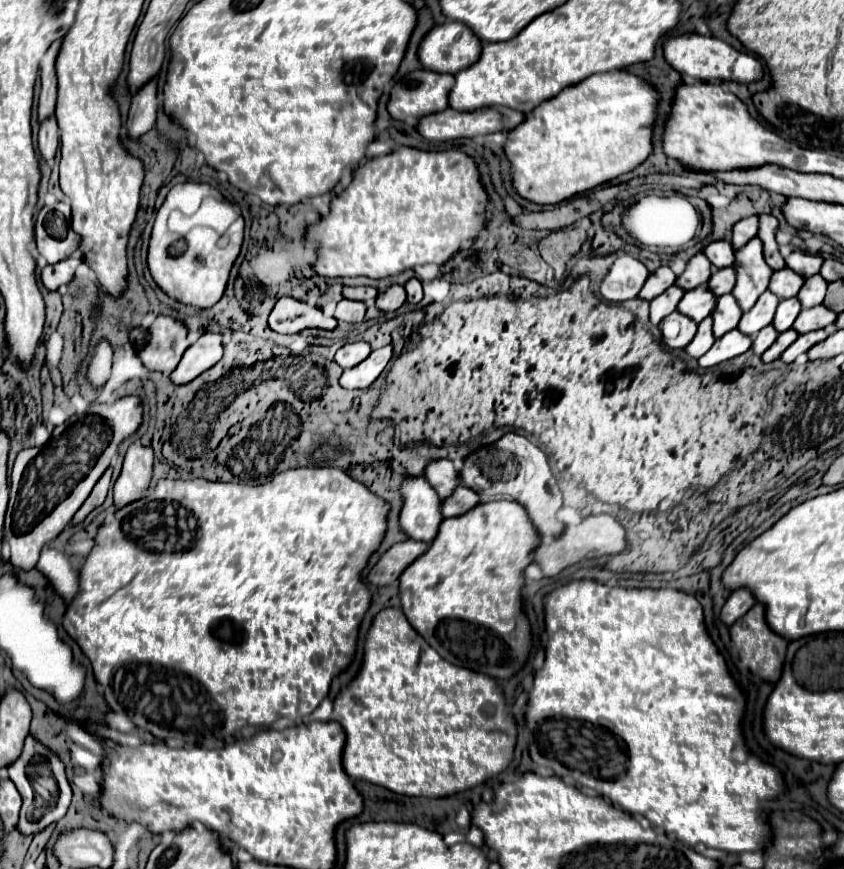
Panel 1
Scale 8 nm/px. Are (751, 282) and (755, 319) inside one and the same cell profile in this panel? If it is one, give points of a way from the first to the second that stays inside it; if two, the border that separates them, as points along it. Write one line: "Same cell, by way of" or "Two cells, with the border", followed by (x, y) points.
Two cells, with the border (744, 312), (750, 311), (759, 300), (759, 297), (768, 290)

